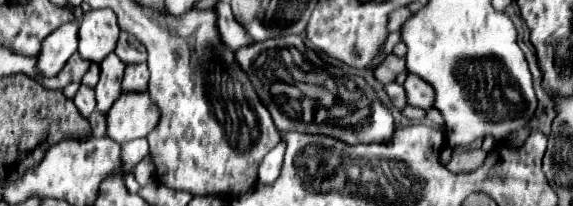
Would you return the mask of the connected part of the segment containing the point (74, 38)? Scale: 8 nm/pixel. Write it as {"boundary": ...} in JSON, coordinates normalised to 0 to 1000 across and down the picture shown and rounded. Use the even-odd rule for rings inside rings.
{"boundary":[[[119,107],[98,136],[77,204],[66,262],[66,330],[77,369],[98,369],[136,223],[136,107]]]}

